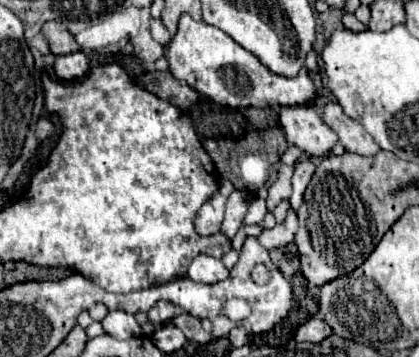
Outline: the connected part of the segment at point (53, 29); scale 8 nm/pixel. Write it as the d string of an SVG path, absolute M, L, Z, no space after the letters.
M46 21L42 25L42 33L54 55L66 55L66 53L74 53L80 49L78 43L74 41L74 37L70 35L70 31L58 21Z

